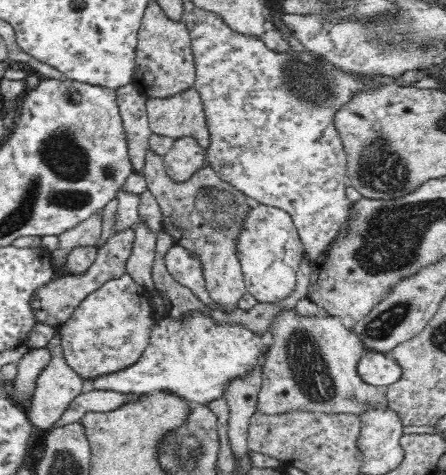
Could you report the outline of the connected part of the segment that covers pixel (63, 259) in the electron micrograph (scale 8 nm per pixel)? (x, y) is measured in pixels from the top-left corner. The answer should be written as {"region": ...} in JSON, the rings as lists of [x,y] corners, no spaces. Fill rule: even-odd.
{"region":[[[101,212],[95,213],[65,233],[58,235],[58,246],[50,251],[53,265],[51,269],[57,278],[65,277],[67,257],[77,247],[94,247],[101,237]]]}

